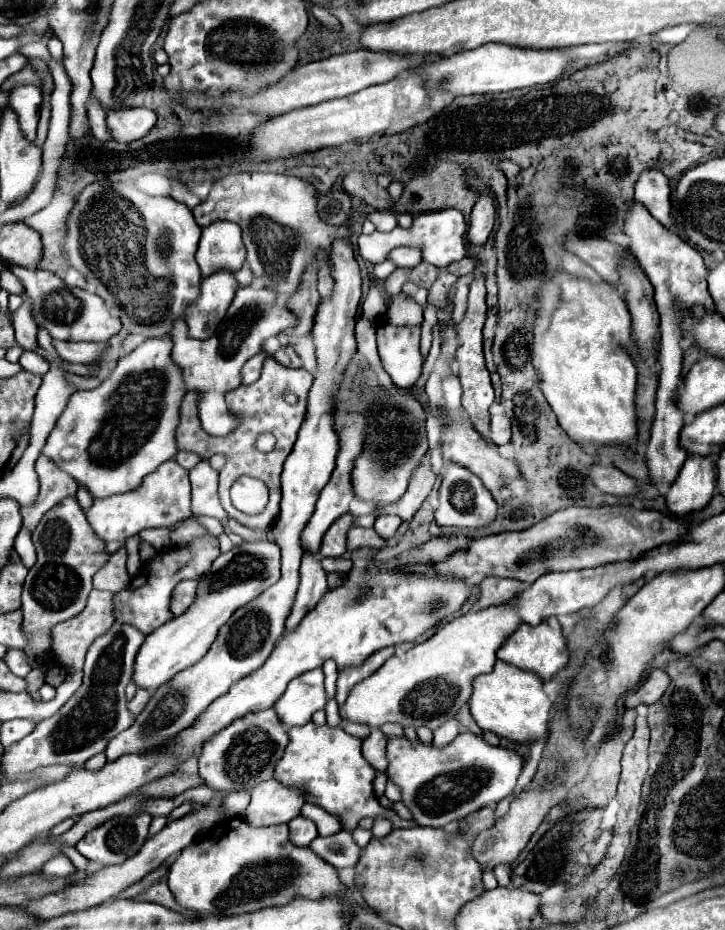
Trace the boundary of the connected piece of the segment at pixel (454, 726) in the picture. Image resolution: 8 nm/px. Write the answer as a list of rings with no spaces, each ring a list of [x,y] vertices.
[[[448,720],[444,726],[440,726],[438,730],[434,730],[434,746],[446,746],[448,742],[452,742],[458,734],[458,720]]]

